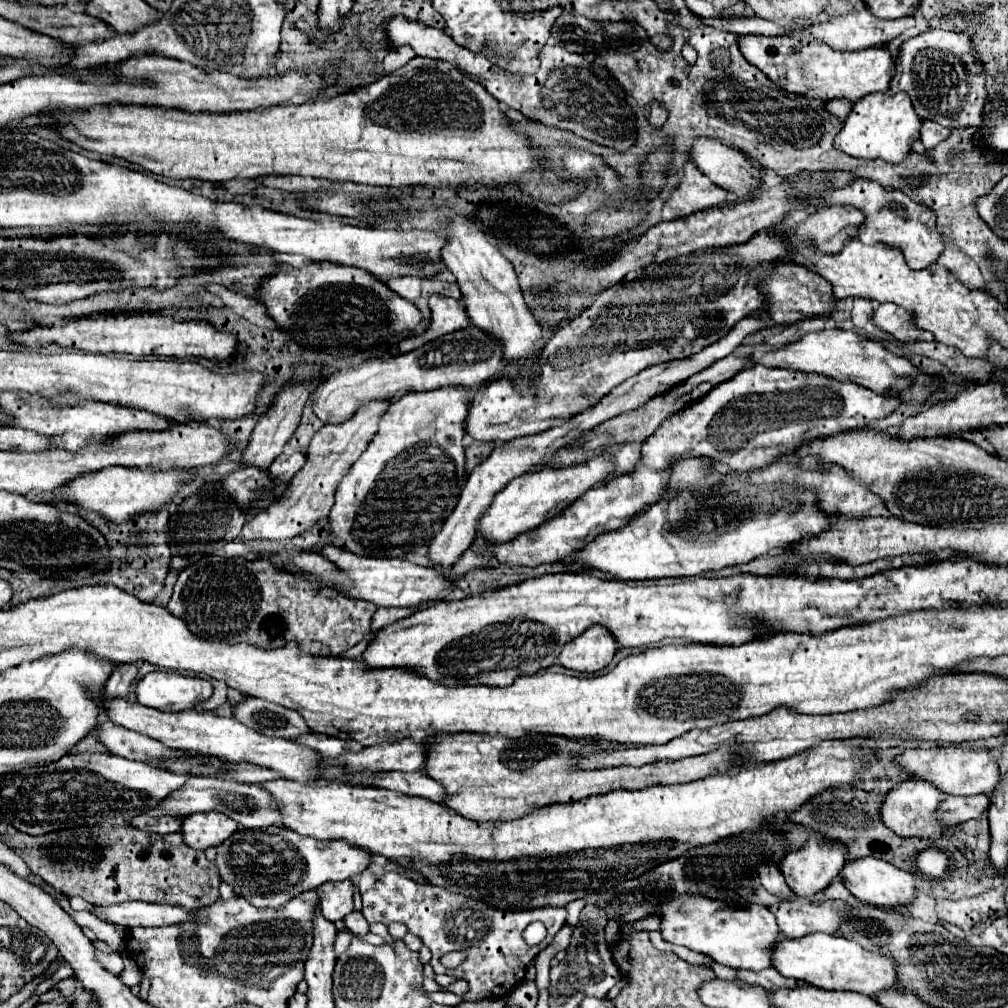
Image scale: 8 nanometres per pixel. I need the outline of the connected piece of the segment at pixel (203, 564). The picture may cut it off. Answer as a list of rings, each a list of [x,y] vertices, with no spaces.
[[[204,557],[180,571],[168,609],[184,619],[192,633],[204,639],[226,643],[248,641],[264,649],[298,641],[306,653],[336,657],[370,633],[370,619],[376,605],[348,599],[336,589],[314,593],[308,581],[274,569],[266,559],[250,563],[240,557]]]

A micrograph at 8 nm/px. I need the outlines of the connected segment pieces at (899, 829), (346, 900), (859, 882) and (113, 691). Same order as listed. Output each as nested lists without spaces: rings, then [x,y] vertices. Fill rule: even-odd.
[[[904,781],[898,783],[894,787],[894,791],[886,793],[882,809],[878,811],[882,817],[882,823],[892,829],[896,835],[900,837],[918,837],[918,839],[938,839],[942,835],[942,831],[946,831],[948,827],[942,827],[940,823],[936,823],[936,805],[938,805],[938,797],[940,791],[926,783],[926,781]]]
[[[350,879],[322,885],[322,897],[320,897],[322,915],[328,921],[344,919],[348,913],[354,911],[352,895],[354,895],[354,883]]]
[[[876,857],[848,859],[840,871],[840,879],[856,899],[876,907],[898,907],[898,905],[910,905],[914,901],[916,879],[912,877],[912,873],[902,871],[894,867],[892,863],[876,859]]]
[[[126,663],[126,665],[116,665],[114,671],[112,671],[112,677],[106,681],[106,687],[104,687],[104,699],[110,701],[110,699],[116,699],[116,697],[128,697],[128,689],[136,677],[136,671],[138,667],[132,665],[132,663]]]

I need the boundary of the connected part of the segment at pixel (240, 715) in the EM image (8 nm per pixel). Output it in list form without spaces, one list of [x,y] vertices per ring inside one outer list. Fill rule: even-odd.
[[[246,697],[244,701],[234,703],[232,715],[246,727],[250,727],[256,733],[262,733],[266,737],[292,739],[292,737],[308,731],[306,721],[292,709],[286,709],[282,705],[268,703],[264,699],[256,699],[256,697]]]

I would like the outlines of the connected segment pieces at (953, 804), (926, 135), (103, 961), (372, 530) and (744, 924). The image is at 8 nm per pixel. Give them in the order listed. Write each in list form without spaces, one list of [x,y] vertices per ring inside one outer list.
[[[944,795],[942,805],[938,805],[938,817],[946,821],[946,825],[954,827],[958,823],[976,819],[980,813],[984,813],[990,805],[990,799],[986,795],[970,795],[970,797],[954,797]]]
[[[922,121],[922,129],[920,129],[920,141],[924,143],[926,149],[932,149],[934,145],[938,145],[940,141],[944,141],[950,135],[950,129],[934,123],[934,121]]]
[[[96,949],[96,953],[98,953],[100,965],[102,965],[106,971],[110,971],[110,973],[114,973],[114,975],[122,973],[124,965],[122,965],[122,957],[120,957],[120,955],[116,955],[116,953],[106,953],[106,951],[100,951],[100,949]]]
[[[440,387],[402,395],[380,421],[380,429],[368,449],[344,475],[336,489],[336,503],[330,511],[332,535],[344,539],[344,549],[370,557],[404,557],[420,545],[428,545],[454,511],[464,481],[464,419],[468,397],[464,387]]]
[[[676,897],[674,901],[664,901],[656,915],[660,917],[660,933],[668,943],[708,955],[732,969],[762,971],[772,965],[772,945],[780,931],[776,917],[764,905],[734,909],[724,901],[710,901],[708,897]]]

